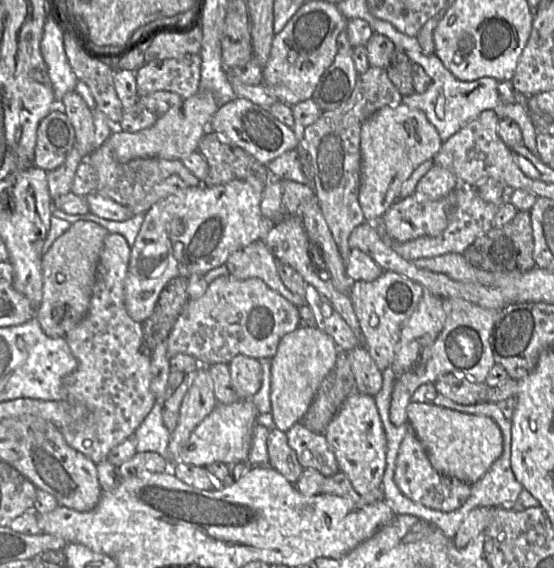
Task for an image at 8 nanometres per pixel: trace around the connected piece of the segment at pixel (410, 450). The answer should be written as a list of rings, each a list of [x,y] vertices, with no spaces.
[[[410,426],[398,450],[394,480],[400,491],[412,501],[443,512],[460,508],[471,493],[471,484],[444,476],[433,468],[421,442]]]

